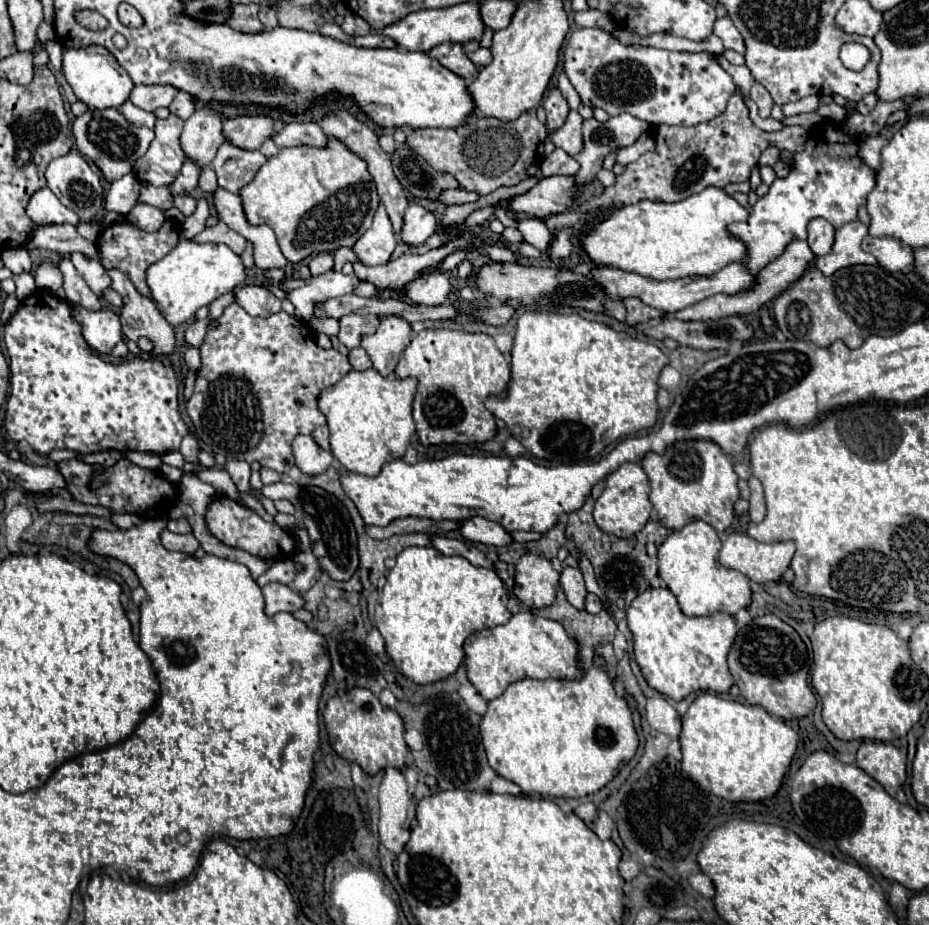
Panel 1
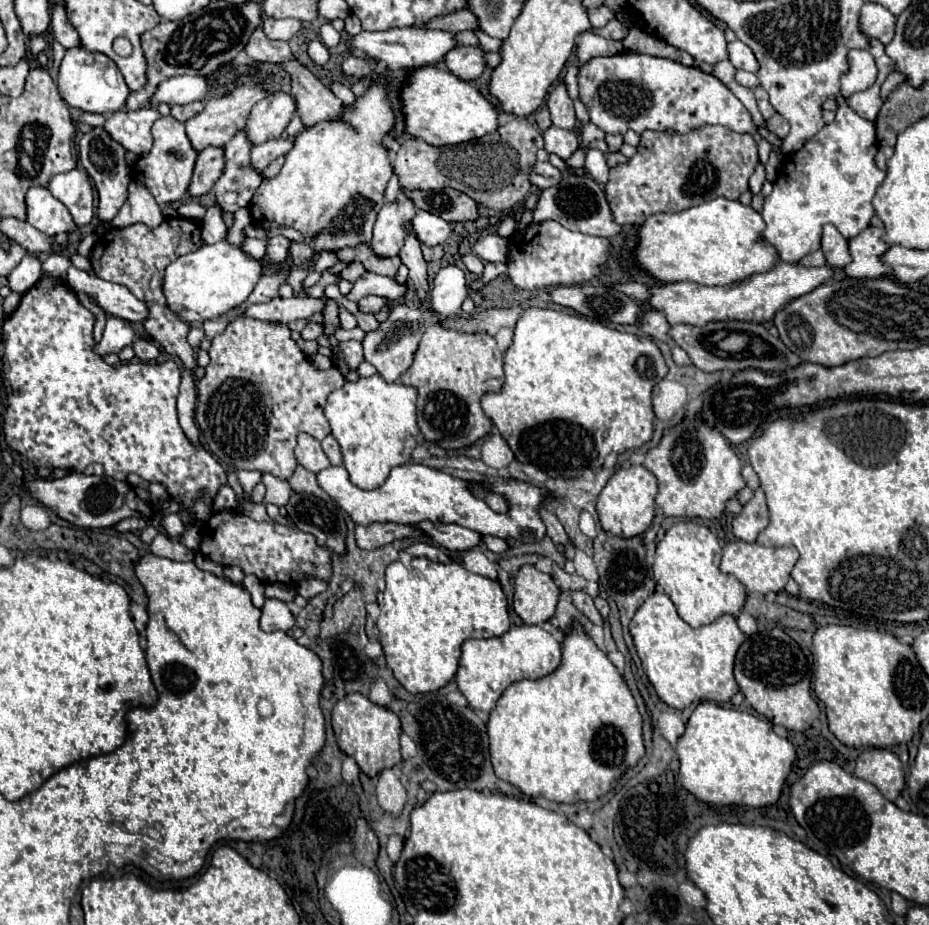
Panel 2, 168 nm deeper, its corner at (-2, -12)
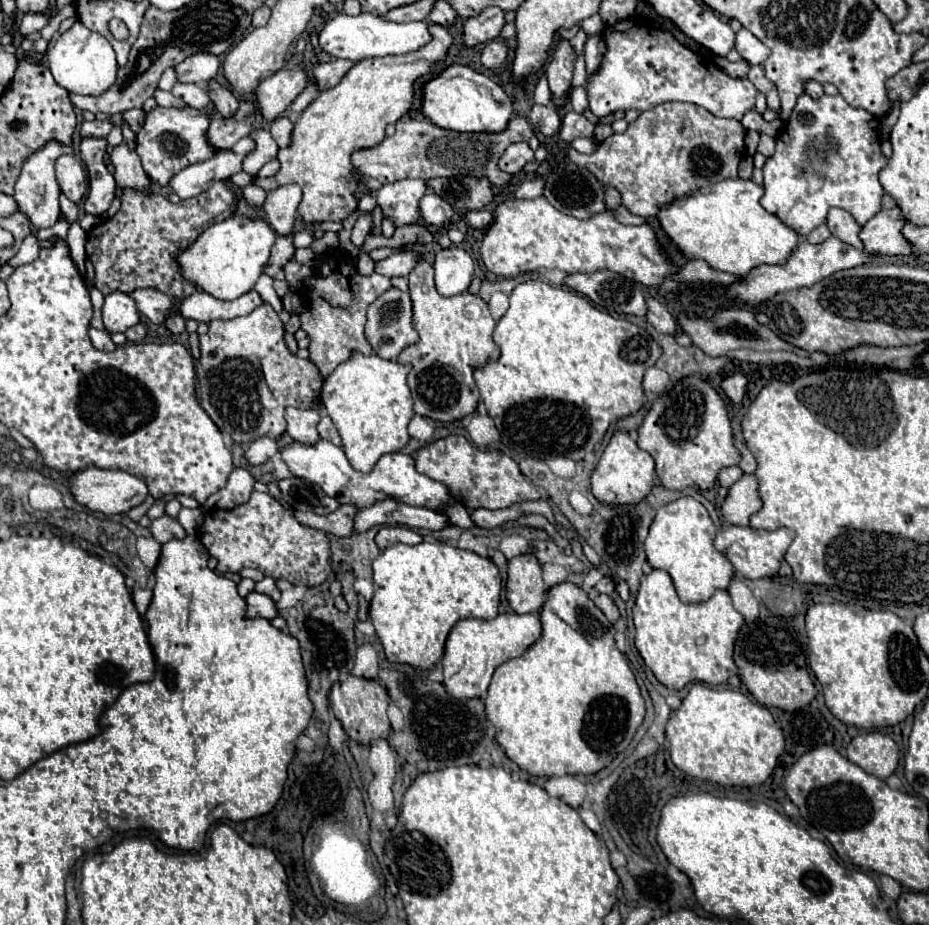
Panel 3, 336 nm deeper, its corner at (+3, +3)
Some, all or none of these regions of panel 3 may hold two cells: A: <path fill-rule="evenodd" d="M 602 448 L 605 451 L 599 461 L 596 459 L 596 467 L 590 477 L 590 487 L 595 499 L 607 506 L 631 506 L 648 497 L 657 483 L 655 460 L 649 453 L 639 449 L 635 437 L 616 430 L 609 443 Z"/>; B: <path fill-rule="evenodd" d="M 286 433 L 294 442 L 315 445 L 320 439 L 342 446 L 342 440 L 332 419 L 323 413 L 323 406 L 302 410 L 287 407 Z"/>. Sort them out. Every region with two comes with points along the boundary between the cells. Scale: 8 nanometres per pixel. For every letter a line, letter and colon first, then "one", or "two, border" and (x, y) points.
A: one
B: two, border (323, 413), (316, 425), (320, 438)

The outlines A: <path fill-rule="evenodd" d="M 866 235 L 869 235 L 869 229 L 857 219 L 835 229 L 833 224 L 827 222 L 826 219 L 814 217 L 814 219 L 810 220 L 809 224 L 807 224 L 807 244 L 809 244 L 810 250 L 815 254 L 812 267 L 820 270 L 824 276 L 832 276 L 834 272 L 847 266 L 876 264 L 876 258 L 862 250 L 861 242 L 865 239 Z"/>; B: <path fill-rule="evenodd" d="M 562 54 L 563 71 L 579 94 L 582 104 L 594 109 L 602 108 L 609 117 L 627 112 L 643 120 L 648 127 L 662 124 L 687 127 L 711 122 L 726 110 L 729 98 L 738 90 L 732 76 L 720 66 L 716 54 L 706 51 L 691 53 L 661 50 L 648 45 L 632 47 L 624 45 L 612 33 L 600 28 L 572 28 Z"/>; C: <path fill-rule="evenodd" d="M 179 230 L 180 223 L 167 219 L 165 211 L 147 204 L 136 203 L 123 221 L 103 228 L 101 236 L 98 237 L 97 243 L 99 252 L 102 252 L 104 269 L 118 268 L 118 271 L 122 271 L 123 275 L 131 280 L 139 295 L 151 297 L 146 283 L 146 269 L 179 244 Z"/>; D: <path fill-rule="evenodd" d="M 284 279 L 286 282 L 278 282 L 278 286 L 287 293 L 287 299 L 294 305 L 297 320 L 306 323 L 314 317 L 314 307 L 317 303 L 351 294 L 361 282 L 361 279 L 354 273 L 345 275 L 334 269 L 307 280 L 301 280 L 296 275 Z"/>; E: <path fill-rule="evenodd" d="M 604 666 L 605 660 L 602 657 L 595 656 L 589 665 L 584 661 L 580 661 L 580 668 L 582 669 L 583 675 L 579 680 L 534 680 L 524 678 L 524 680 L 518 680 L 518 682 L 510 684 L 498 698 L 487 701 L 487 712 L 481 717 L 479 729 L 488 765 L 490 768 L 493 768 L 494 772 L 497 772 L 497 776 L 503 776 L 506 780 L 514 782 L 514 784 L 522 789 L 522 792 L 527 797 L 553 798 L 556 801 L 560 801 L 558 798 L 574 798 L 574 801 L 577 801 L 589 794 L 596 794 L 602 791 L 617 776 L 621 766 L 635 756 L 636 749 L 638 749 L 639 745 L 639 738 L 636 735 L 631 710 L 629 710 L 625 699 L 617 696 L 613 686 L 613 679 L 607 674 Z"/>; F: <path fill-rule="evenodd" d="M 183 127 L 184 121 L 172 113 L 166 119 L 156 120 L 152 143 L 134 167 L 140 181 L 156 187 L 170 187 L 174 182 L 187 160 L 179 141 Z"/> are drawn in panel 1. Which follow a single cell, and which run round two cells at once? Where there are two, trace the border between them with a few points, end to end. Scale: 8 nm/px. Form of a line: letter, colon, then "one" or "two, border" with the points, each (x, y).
A: two, border (835, 229), (833, 243), (829, 251), (815, 256)
B: one
C: two, border (166, 218), (156, 231), (151, 232), (124, 219)
D: one
E: one
F: one

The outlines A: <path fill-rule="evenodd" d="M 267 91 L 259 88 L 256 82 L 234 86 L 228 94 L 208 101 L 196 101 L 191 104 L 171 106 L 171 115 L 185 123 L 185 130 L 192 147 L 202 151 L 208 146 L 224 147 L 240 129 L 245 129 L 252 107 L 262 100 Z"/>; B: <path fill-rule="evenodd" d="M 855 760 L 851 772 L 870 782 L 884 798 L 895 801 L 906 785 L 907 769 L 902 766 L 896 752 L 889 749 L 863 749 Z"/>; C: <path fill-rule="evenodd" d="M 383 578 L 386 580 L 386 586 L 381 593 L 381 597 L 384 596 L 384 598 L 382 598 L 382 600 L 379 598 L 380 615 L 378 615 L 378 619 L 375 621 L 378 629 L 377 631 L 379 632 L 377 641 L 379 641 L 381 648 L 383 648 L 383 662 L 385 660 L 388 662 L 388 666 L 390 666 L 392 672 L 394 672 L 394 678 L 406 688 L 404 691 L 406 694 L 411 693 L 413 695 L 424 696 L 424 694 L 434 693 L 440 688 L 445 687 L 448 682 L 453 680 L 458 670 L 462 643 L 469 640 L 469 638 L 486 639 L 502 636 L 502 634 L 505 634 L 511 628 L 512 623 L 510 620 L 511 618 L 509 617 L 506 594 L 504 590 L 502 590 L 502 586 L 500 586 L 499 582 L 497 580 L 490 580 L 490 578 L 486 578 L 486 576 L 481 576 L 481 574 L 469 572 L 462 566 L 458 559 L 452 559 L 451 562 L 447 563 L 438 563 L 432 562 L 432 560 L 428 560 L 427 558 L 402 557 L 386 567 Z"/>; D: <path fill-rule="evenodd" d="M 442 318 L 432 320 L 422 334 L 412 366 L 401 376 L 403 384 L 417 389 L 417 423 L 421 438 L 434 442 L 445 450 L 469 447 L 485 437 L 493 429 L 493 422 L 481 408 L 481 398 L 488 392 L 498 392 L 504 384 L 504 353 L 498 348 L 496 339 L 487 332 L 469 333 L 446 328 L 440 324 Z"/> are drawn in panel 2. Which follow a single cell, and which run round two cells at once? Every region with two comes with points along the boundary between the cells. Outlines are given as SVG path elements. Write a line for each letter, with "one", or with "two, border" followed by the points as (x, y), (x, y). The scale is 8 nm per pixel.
A: two, border (204, 102), (203, 107), (185, 123)
B: one
C: one
D: one

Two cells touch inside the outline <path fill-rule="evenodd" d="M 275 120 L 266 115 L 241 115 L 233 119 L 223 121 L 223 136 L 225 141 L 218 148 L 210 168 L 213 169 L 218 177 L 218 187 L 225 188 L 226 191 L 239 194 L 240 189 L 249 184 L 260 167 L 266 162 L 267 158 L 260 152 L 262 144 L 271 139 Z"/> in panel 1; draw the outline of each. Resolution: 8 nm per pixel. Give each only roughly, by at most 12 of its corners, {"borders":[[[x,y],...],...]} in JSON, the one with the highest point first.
{"borders":[[[241,115],[223,121],[225,141],[254,151],[271,139],[275,120]],[[224,141],[210,168],[239,194],[267,158]]]}

